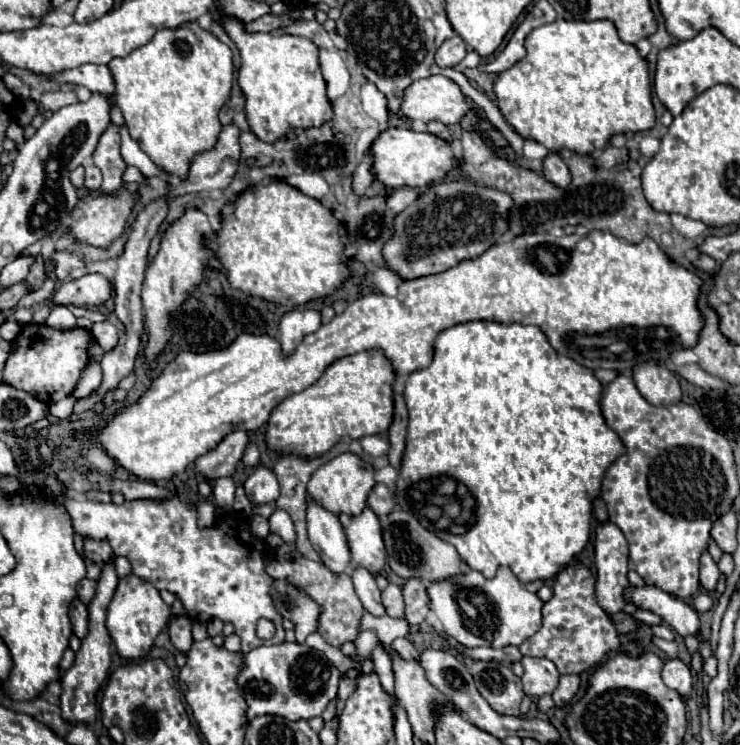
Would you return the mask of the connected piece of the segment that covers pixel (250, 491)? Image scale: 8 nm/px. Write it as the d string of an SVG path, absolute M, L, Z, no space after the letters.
M256 467L254 473L244 481L244 491L252 505L264 505L274 503L278 499L280 485L272 469Z

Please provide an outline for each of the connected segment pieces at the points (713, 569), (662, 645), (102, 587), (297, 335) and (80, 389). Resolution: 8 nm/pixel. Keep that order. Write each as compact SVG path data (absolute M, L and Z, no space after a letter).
M708 549L702 553L700 557L700 585L706 589L706 591L714 591L716 589L716 583L718 583L718 577L720 577L720 569L716 565L716 561L710 557Z
M652 637L652 643L654 643L662 653L666 653L666 657L670 657L670 659L678 657L678 645L676 645L674 641L664 641L664 639L658 639L658 637Z
M106 563L102 567L102 575L98 579L98 589L96 589L96 595L92 599L92 603L88 605L88 613L90 613L90 631L88 635L82 639L82 647L78 649L76 653L76 661L74 665L64 673L64 677L60 679L62 683L62 695L60 695L60 709L62 709L62 719L70 725L90 725L94 719L96 719L96 713L98 713L98 701L96 701L96 693L98 689L102 687L102 683L106 681L108 677L108 671L110 671L110 647L112 647L112 641L110 641L110 635L108 635L108 629L104 625L106 621L106 609L108 609L108 603L112 601L114 597L114 591L116 591L116 585L118 585L118 577L116 577L116 571L114 571L114 563Z
M294 309L284 313L280 319L280 343L284 353L292 353L300 341L316 331L322 325L322 315L320 311L314 309Z
M90 361L76 385L76 391L74 391L74 397L86 397L90 395L102 381L102 369L99 363Z

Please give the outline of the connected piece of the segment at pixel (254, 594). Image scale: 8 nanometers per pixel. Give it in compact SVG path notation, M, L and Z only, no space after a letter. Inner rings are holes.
M180 491L168 501L124 501L122 505L76 501L64 493L58 493L56 501L70 513L76 533L108 541L116 557L130 561L132 575L152 583L156 589L176 593L192 621L206 623L218 617L232 623L234 633L242 639L242 653L262 643L276 645L284 641L282 617L268 595L272 577L264 571L266 547L262 539L252 537L246 523L224 517L224 521L216 521L208 529L198 529L196 503L188 491ZM262 617L274 623L274 639L258 639L256 621Z

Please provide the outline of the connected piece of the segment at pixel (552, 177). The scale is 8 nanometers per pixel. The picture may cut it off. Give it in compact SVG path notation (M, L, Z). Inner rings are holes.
M550 153L544 159L544 177L546 177L546 181L558 185L560 189L570 185L570 169L562 161L562 157L556 153Z

